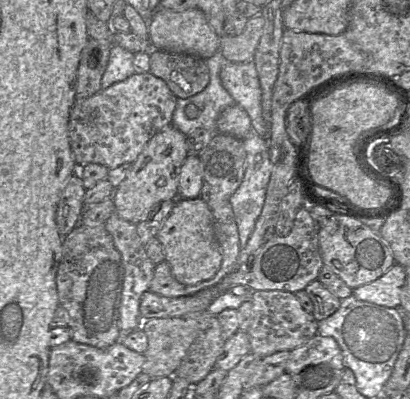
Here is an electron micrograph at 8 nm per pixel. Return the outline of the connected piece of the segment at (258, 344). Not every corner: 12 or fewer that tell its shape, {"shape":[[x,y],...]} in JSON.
{"shape":[[255,291],[251,353],[291,351],[318,334],[294,293]]}

